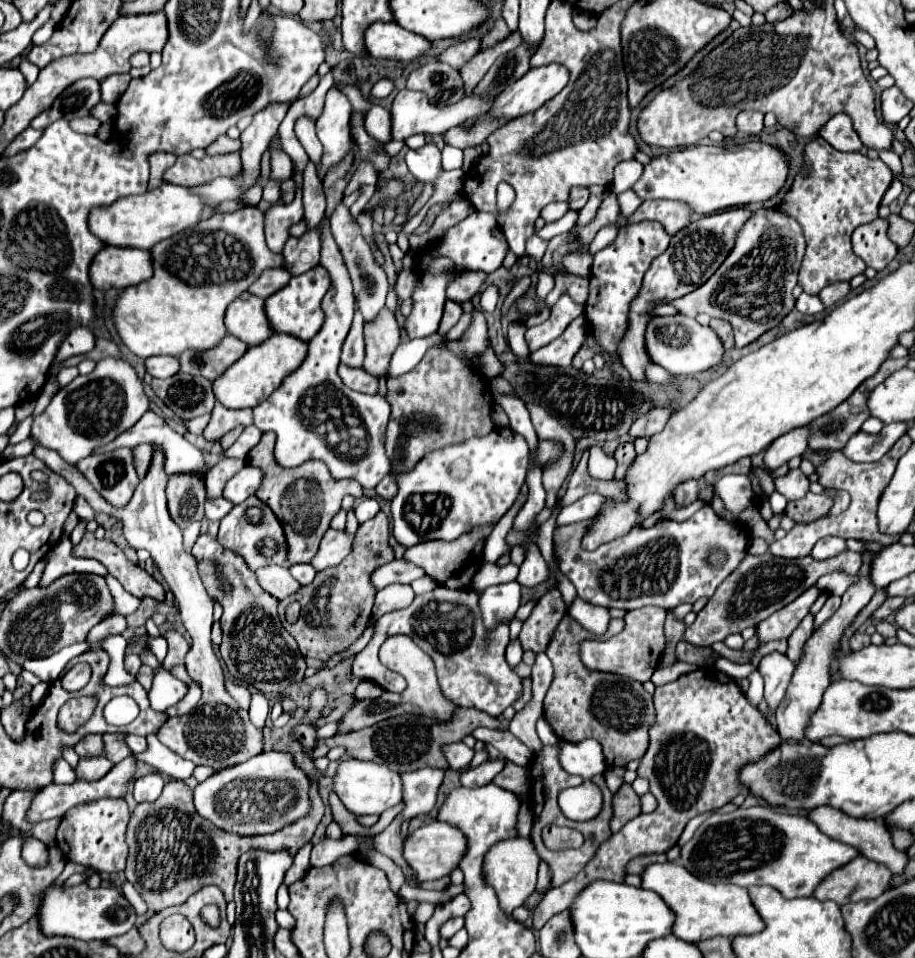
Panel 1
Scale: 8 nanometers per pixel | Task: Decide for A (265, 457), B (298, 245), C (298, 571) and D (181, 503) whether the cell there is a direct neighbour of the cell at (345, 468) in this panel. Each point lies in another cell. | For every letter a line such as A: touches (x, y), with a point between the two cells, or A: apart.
A: touches (306, 461)
B: touches (321, 243)
C: apart
D: apart

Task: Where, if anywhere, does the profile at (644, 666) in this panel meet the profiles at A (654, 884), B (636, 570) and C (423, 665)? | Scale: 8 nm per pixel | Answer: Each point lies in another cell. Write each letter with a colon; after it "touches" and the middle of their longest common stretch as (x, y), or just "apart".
A: apart
B: touches (648, 605)
C: apart

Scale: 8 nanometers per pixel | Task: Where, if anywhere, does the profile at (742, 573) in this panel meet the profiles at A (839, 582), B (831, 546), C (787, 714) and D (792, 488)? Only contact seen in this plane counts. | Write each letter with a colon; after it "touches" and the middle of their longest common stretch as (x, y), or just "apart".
A: touches (834, 571)
B: touches (827, 557)
C: touches (861, 564)
D: apart

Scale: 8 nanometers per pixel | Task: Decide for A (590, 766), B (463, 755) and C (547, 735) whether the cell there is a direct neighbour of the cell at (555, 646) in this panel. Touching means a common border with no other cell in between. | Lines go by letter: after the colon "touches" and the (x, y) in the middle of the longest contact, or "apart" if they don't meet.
A: touches (592, 738)
B: apart
C: touches (551, 727)

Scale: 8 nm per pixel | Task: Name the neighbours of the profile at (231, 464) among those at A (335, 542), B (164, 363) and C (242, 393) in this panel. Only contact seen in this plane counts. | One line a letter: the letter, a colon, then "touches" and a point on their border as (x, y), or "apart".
A: apart
B: apart
C: apart

